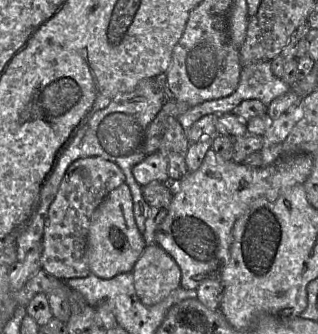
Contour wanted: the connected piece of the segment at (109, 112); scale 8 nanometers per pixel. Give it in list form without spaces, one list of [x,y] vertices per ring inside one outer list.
[[[149,78],[142,80],[133,91],[115,96],[105,108],[92,112],[86,118],[70,145],[59,158],[50,179],[42,188],[39,205],[31,223],[16,240],[18,262],[23,261],[31,249],[40,246],[49,206],[57,194],[67,168],[74,161],[85,157],[101,157],[119,166],[125,175],[125,184],[131,191],[137,228],[143,234],[150,205],[143,198],[142,186],[133,177],[132,169],[147,156],[144,150],[146,129],[155,119],[166,99],[166,86],[163,79]]]

